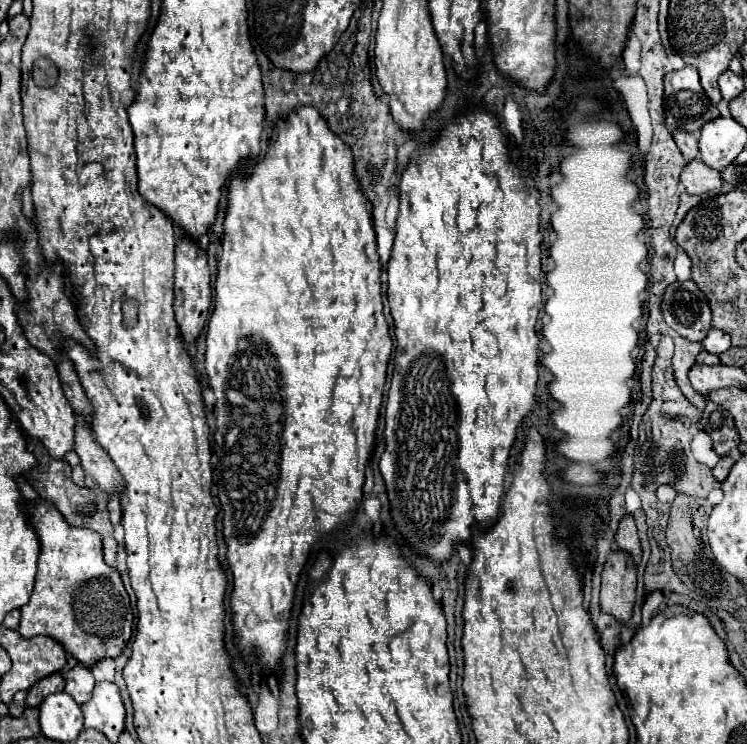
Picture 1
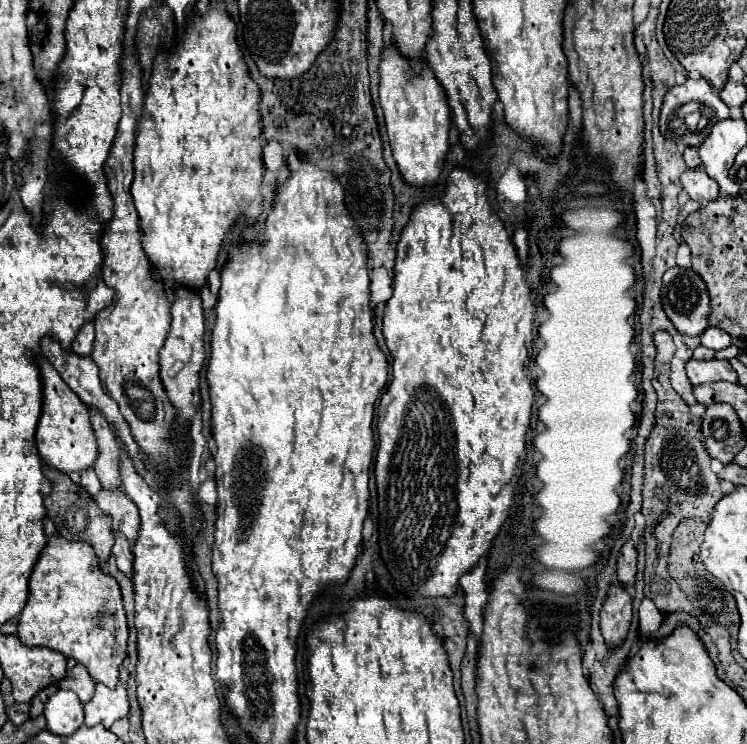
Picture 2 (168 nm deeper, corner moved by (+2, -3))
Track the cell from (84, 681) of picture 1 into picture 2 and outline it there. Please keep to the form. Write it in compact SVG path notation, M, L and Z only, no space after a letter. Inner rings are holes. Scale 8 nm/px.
M75 665L67 673L67 677L59 681L59 687L75 691L83 703L87 703L95 693L95 681L89 677L89 673L87 673L87 669L83 665Z

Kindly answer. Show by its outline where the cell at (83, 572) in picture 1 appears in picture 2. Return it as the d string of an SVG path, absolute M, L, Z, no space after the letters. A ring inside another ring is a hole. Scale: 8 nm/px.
M59 535L49 537L29 577L29 597L19 615L17 637L29 647L49 647L77 659L87 667L93 681L115 689L119 667L127 657L127 635L119 585L99 569L93 547L81 541L65 541Z

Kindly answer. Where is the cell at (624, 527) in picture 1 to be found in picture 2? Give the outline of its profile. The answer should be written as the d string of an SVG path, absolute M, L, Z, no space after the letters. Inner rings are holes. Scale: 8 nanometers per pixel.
M627 541L621 549L619 561L617 561L617 579L625 587L635 585L635 573L637 573L637 551L633 549L633 541Z

